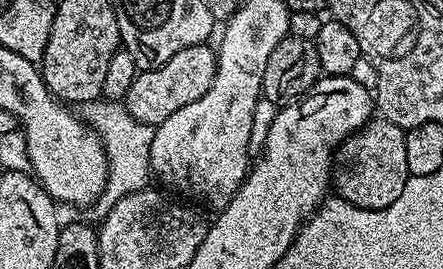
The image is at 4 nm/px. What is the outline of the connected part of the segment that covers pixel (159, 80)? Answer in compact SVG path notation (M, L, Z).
M207 43L198 46L186 46L186 50L178 50L170 62L157 68L137 71L134 86L123 98L123 105L138 122L158 125L170 114L182 110L182 106L190 106L190 102L198 102L206 90L210 90L210 82L214 82L216 73L216 53Z

